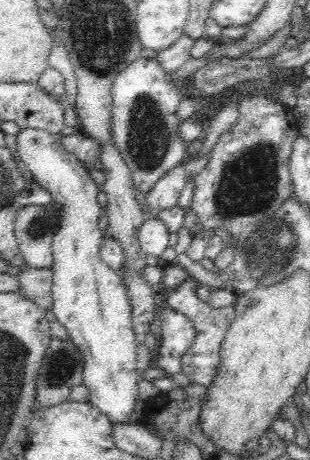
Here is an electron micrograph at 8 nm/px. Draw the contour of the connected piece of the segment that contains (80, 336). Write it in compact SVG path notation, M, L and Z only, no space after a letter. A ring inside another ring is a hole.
M21 128L17 134L18 138L16 139L16 152L20 156L20 160L24 163L24 166L31 172L34 177L34 180L38 182L46 190L50 192L52 196L52 202L58 206L58 216L59 217L59 226L54 232L54 237L52 238L52 251L54 263L52 265L53 272L53 285L51 287L51 296L53 299L53 311L56 314L57 320L66 328L67 334L74 340L76 347L81 351L81 355L84 356L84 373L83 373L83 384L88 388L89 391L89 400L95 405L95 407L103 414L106 415L109 420L112 422L112 425L116 424L127 424L130 417L134 415L136 411L136 402L139 399L139 373L136 372L136 334L134 333L132 327L132 316L130 311L130 300L128 300L128 294L126 294L126 288L124 288L123 282L119 277L118 273L106 265L101 259L99 254L100 243L104 237L104 233L99 227L99 221L101 217L101 207L103 206L102 195L97 189L98 186L94 183L91 173L85 169L82 162L80 162L72 153L68 152L58 136L54 136L46 130L38 130L34 128Z

